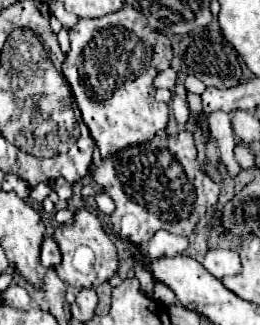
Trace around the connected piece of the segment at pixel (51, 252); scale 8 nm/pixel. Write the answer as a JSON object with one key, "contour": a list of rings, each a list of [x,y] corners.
{"contour":[[[45,237],[41,243],[41,257],[39,257],[43,267],[57,267],[61,263],[61,253],[57,243],[53,241],[53,237]]]}

